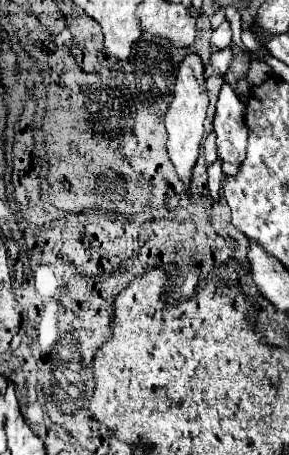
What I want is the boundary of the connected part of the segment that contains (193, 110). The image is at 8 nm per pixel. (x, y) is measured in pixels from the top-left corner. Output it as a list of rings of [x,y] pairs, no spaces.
[[[189,53],[179,65],[177,83],[175,83],[175,91],[173,91],[173,101],[171,101],[171,105],[165,113],[165,127],[167,127],[167,133],[169,133],[169,141],[167,141],[169,157],[171,157],[171,161],[177,169],[177,175],[185,183],[191,179],[191,169],[193,169],[193,165],[197,161],[197,155],[199,155],[207,103],[209,103],[209,95],[207,95],[205,65],[203,65],[203,61],[197,53]]]

